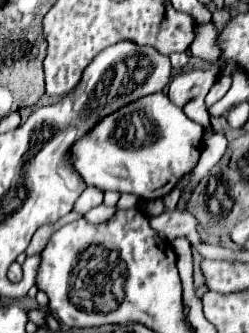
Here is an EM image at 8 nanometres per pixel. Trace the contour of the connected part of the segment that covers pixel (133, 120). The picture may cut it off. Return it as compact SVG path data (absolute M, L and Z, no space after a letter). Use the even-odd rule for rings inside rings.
M159 91L125 105L121 111L103 117L93 129L89 129L79 141L73 143L73 147L69 149L69 157L73 169L91 187L97 187L101 191L133 193L141 199L159 199L165 197L175 187L177 179L183 173L195 167L201 155L201 137L203 127L191 121L177 105L173 105L167 93Z

